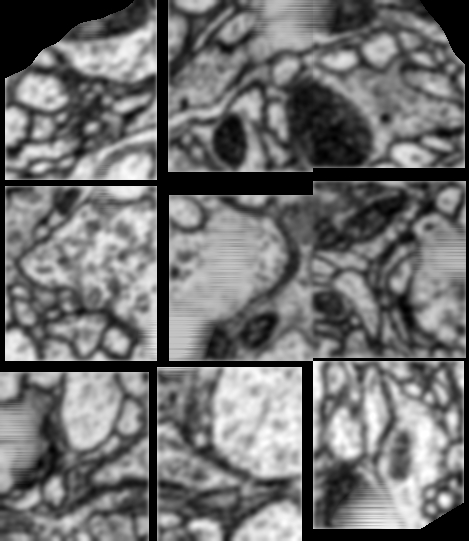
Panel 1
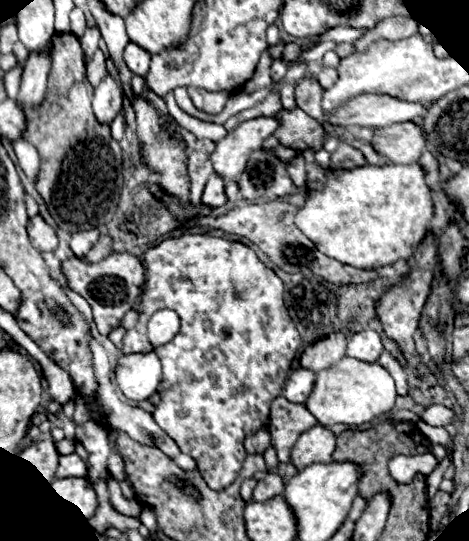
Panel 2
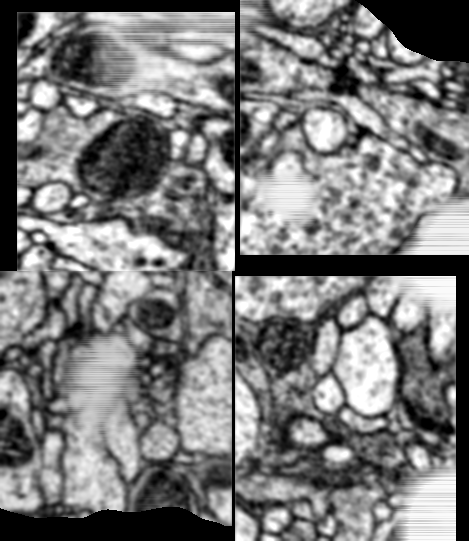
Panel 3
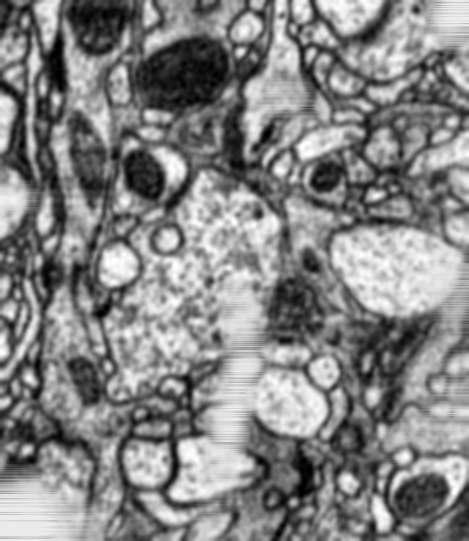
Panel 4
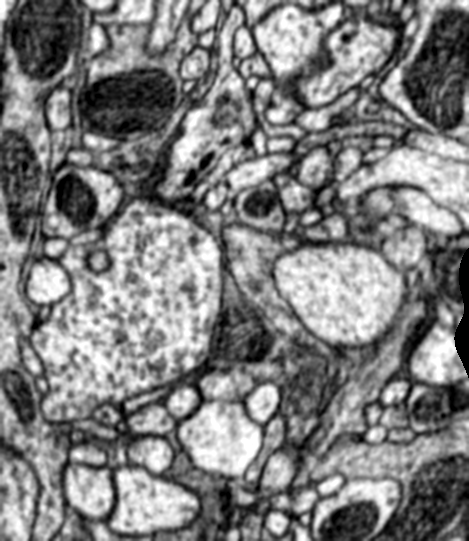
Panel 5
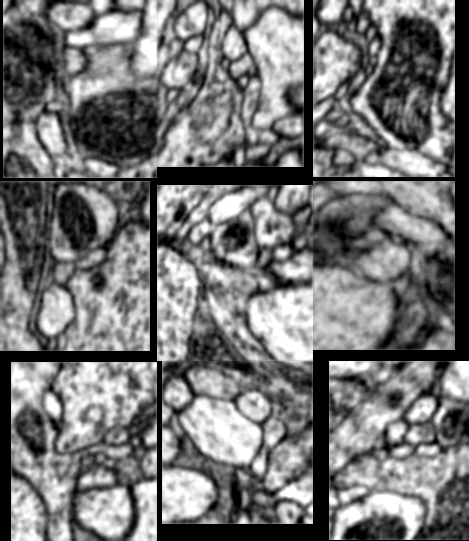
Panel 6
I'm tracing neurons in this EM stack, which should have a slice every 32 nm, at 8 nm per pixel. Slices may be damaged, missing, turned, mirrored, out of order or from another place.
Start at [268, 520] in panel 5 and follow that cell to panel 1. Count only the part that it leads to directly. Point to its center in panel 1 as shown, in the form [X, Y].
[54, 489]

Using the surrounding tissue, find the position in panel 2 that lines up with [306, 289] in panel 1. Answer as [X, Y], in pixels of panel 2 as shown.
[234, 214]

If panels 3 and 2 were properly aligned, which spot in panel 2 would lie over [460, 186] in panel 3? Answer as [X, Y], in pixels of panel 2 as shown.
[229, 488]

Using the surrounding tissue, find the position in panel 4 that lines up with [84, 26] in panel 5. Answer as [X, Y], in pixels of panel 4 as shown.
[135, 2]

